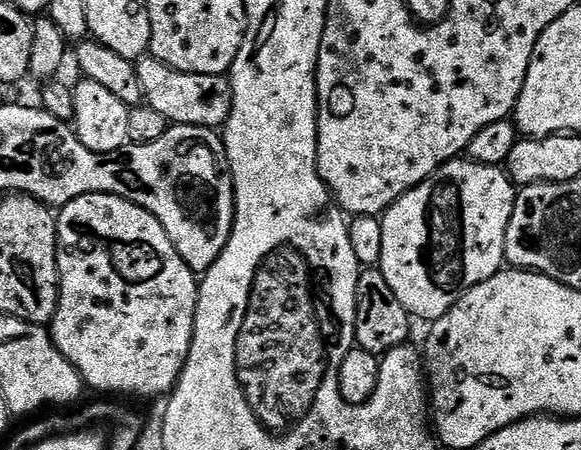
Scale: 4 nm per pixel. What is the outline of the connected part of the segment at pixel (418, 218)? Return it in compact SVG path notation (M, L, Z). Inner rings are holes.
M470 159L449 160L422 184L408 190L381 213L380 231L384 238L380 271L392 294L409 312L425 322L440 319L472 286L503 271L506 259L506 231L512 218L516 185L501 167L476 164Z

